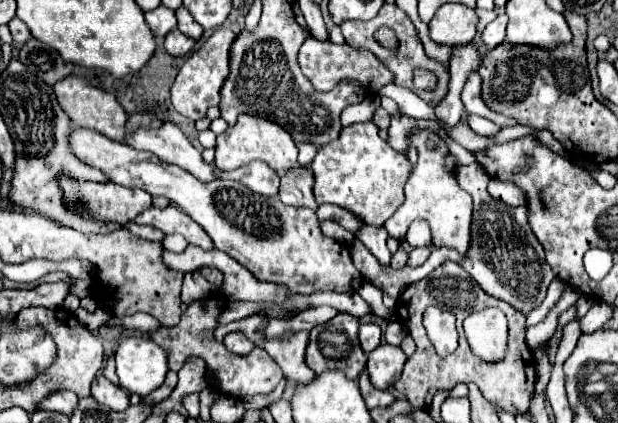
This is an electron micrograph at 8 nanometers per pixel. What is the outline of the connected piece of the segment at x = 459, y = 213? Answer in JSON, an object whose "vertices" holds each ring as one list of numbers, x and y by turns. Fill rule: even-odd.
{"vertices":[[415,129,409,135,411,145,417,149,419,161,417,167,413,171,413,175,409,177,407,185,405,185,405,203,393,213,393,217,385,223,385,229,391,237,399,239,407,233,407,227,415,221,415,219,425,219,431,227,431,235,433,235,433,243,445,245,445,247,453,247,459,253,465,253,469,249,469,235,471,235,471,211,473,211,473,203,471,203,471,195,465,193,453,171,449,171,445,167,445,157,449,155,449,149,445,145,445,141,439,139,439,135,431,129],[427,141,437,143,437,147,431,151,427,149]]}

